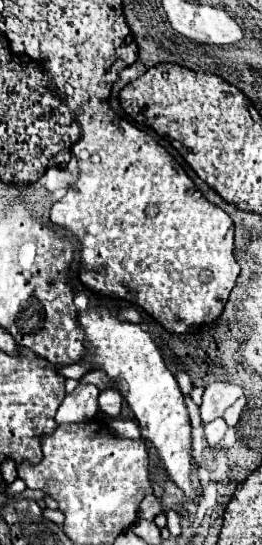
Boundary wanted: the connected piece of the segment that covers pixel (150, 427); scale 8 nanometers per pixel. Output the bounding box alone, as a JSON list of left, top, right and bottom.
[78,307,202,505]

